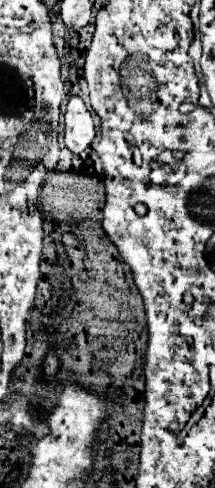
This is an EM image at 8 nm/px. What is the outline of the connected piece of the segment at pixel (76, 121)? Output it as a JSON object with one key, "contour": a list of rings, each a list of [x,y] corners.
{"contour":[[[71,96],[65,112],[65,146],[73,154],[81,154],[85,148],[91,146],[93,138],[95,126],[85,102],[79,96]]]}

